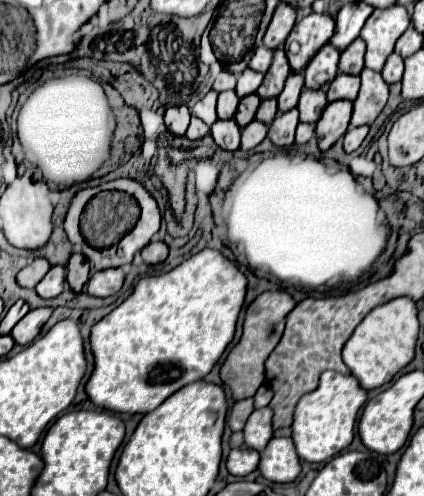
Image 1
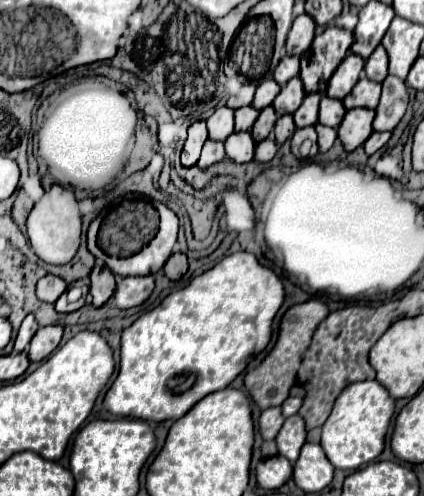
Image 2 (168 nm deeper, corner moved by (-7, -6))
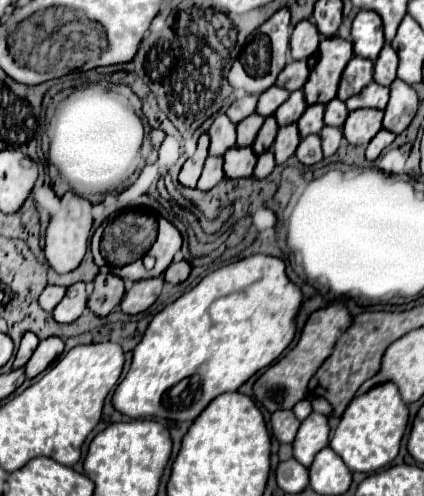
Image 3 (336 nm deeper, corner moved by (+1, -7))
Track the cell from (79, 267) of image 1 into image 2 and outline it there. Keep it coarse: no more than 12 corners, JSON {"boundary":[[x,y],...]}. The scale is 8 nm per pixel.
{"boundary":[[96,266],[90,274],[90,294],[96,308],[116,292],[112,270]]}

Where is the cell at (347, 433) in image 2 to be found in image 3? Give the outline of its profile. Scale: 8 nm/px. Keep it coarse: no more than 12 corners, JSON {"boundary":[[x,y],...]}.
{"boundary":[[394,383],[350,401],[330,449],[374,473],[400,449],[408,407]]}

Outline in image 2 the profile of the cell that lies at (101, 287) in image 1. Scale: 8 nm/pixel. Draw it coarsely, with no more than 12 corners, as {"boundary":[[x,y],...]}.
{"boundary":[[154,276],[118,282],[114,304],[134,308],[154,292]]}

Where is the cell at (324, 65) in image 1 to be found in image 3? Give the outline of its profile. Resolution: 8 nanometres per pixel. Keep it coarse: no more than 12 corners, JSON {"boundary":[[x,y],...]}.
{"boundary":[[354,57],[336,97],[346,101],[372,81],[372,61]]}

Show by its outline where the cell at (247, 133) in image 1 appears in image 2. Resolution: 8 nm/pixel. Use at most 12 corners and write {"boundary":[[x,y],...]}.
{"boundary":[[272,138],[256,146],[256,162],[266,164],[276,156]]}

